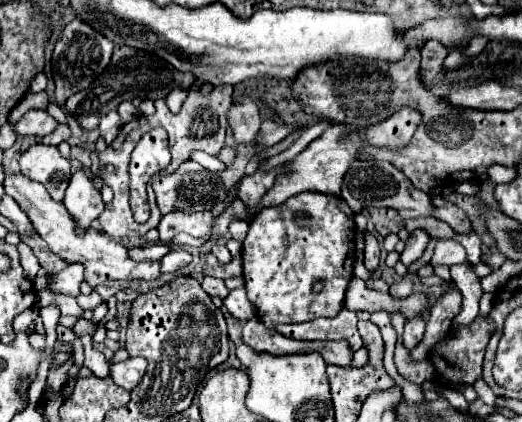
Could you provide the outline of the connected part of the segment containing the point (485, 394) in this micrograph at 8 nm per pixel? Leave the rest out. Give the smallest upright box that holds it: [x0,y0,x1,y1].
[475,380,495,406]

